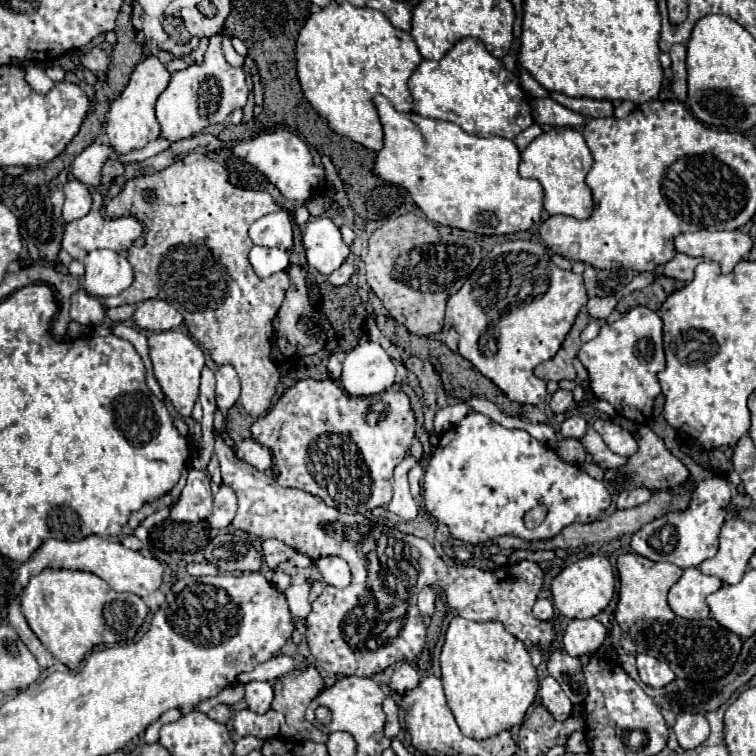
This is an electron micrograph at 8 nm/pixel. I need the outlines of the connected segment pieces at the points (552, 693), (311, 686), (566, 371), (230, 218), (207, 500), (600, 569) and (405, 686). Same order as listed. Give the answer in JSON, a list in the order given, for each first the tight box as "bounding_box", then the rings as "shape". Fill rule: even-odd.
[{"bounding_box":[540,678,572,720],"shape":[[[548,678],[542,682],[540,698],[542,698],[542,706],[558,720],[568,718],[568,714],[572,712],[572,702],[566,698],[566,694],[562,692],[562,688],[556,680]]]},{"bounding_box":[272,666,328,742],"shape":[[[308,666],[304,670],[294,670],[284,678],[282,696],[274,696],[272,702],[272,708],[286,716],[286,724],[280,728],[282,738],[292,742],[328,740],[328,734],[318,732],[312,724],[304,720],[304,710],[322,690],[324,690],[324,680],[314,666]]]},{"bounding_box":[536,308,588,380],"shape":[[[582,308],[572,330],[568,332],[562,348],[558,350],[558,354],[546,362],[542,362],[538,368],[536,368],[536,376],[544,378],[544,380],[576,380],[576,370],[572,366],[582,342],[580,342],[580,332],[586,328],[588,324],[588,310]]]},{"bounding_box":[104,152,290,418],"shape":[[[192,152],[176,160],[170,168],[158,174],[128,180],[124,184],[124,190],[104,208],[108,218],[134,216],[144,226],[144,246],[132,246],[128,250],[128,260],[134,268],[134,282],[120,296],[106,298],[104,306],[112,308],[122,304],[138,304],[140,300],[150,298],[164,298],[166,302],[172,302],[172,306],[176,306],[176,310],[184,314],[190,336],[210,352],[212,360],[218,366],[232,364],[236,368],[242,380],[240,402],[252,418],[268,412],[280,382],[278,368],[274,366],[270,356],[270,340],[274,336],[272,320],[276,318],[284,302],[286,290],[290,286],[290,274],[284,272],[284,278],[268,280],[256,276],[252,264],[248,262],[248,254],[254,246],[248,236],[248,228],[254,220],[276,210],[280,210],[280,206],[268,192],[252,192],[230,184],[226,168],[200,152]]]},{"bounding_box":[170,468,212,522],"shape":[[[190,468],[188,482],[180,492],[178,504],[172,508],[170,518],[176,522],[202,522],[212,514],[210,476],[204,470]]]},{"bounding_box":[552,556,616,618],"shape":[[[590,556],[584,560],[578,560],[576,564],[564,568],[554,580],[552,580],[552,600],[558,612],[566,618],[594,618],[596,614],[604,612],[604,608],[610,604],[616,588],[616,576],[612,570],[612,564],[606,556]]]},{"bounding_box":[388,662,420,694],"shape":[[[404,662],[404,664],[396,666],[396,670],[394,670],[394,674],[392,674],[392,678],[390,678],[390,684],[388,684],[388,686],[390,686],[390,690],[392,690],[392,692],[404,694],[404,692],[408,692],[408,690],[416,688],[416,686],[418,686],[418,682],[420,682],[418,670],[416,670],[412,664]]]}]

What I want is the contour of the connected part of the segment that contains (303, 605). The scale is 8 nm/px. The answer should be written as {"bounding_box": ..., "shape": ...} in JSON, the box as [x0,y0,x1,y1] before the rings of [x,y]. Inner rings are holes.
{"bounding_box":[286,586,310,618],"shape":[[[290,586],[286,592],[290,612],[294,618],[306,618],[310,614],[310,602],[308,602],[308,586]]]}

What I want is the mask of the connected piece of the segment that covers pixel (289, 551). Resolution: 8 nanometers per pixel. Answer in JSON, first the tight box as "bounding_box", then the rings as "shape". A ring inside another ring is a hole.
{"bounding_box":[262,540,296,568],"shape":[[[262,540],[262,554],[264,554],[264,562],[270,566],[270,568],[276,568],[278,564],[282,564],[284,560],[290,560],[296,550],[286,546],[284,542],[280,540]]]}

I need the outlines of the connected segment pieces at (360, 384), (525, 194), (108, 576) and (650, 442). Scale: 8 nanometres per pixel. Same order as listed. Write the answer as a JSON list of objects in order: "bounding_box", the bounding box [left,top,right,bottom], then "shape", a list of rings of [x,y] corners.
[{"bounding_box":[342,342,396,396],"shape":[[[376,342],[356,344],[344,358],[342,386],[350,396],[380,394],[394,384],[396,366]]]},{"bounding_box":[374,96,544,234],"shape":[[[374,96],[374,104],[380,114],[380,122],[384,128],[384,148],[376,156],[376,176],[386,182],[398,184],[408,190],[418,208],[426,214],[430,222],[444,224],[450,228],[460,228],[476,234],[514,234],[526,232],[534,224],[540,222],[542,216],[542,200],[544,188],[534,178],[522,178],[518,172],[520,152],[516,144],[508,138],[492,136],[480,138],[464,132],[454,122],[424,118],[416,112],[396,112],[388,98]]]},{"bounding_box":[18,536,164,598],"shape":[[[86,536],[82,540],[46,540],[36,554],[24,562],[18,570],[18,582],[22,586],[28,584],[30,576],[40,574],[44,568],[68,568],[68,570],[86,570],[110,584],[116,592],[132,592],[140,598],[156,592],[163,583],[164,567],[156,558],[146,558],[140,552],[124,548],[120,542],[110,542],[100,536]]]},{"bounding_box":[604,426,688,494],"shape":[[[642,426],[638,432],[638,446],[640,450],[628,458],[628,466],[616,468],[616,470],[606,470],[604,472],[604,486],[608,486],[610,494],[620,494],[620,490],[632,490],[636,486],[648,486],[650,490],[662,490],[662,488],[672,488],[682,484],[688,478],[686,466],[668,452],[664,442],[648,428]]]}]

